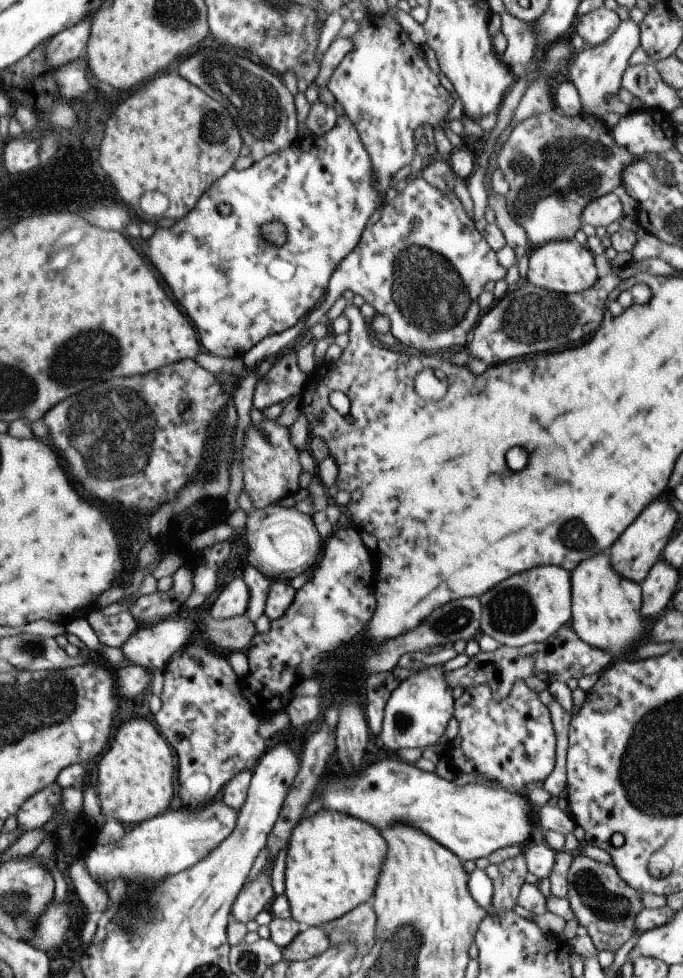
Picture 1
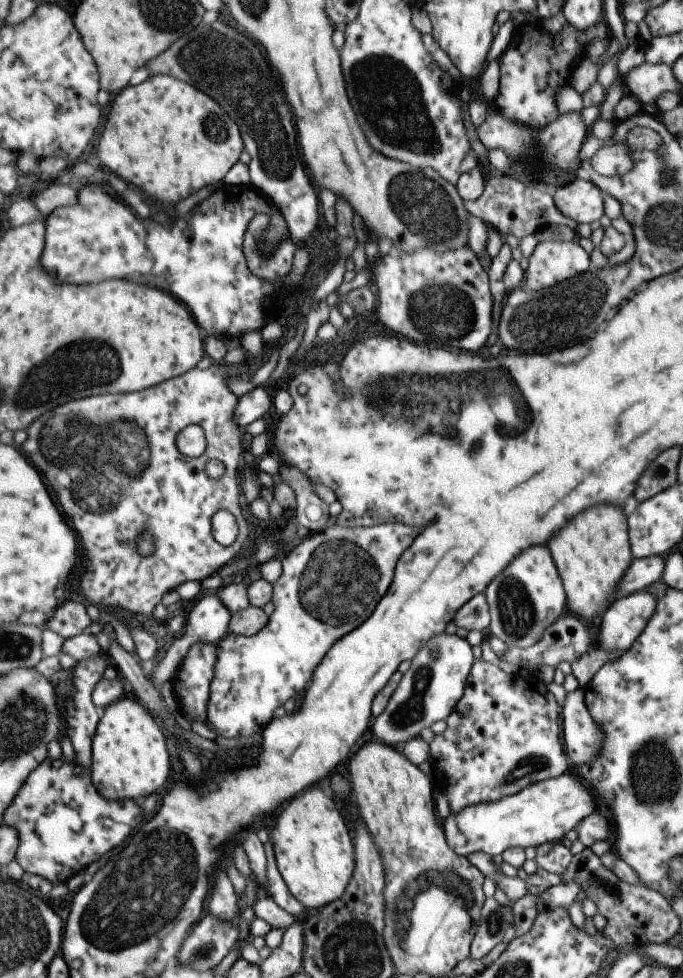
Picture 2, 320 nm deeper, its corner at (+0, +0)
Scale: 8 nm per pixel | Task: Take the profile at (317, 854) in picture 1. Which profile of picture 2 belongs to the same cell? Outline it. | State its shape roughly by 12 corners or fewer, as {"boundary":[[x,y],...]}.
{"boundary":[[321,788],[268,829],[289,890],[309,910],[339,900],[355,846]]}

